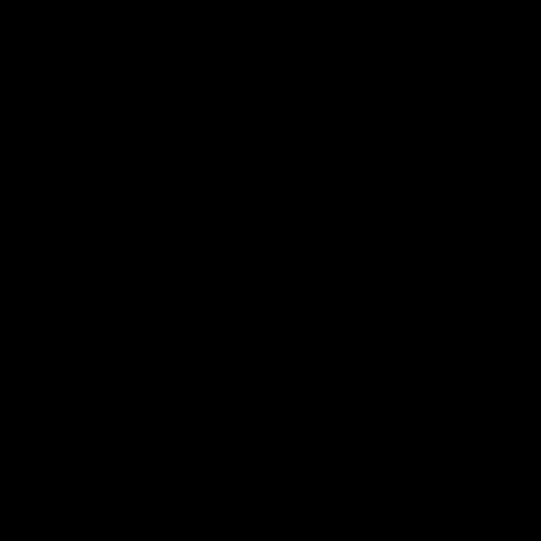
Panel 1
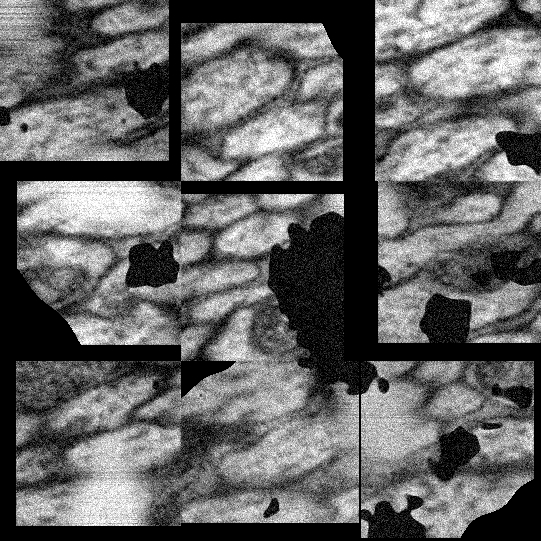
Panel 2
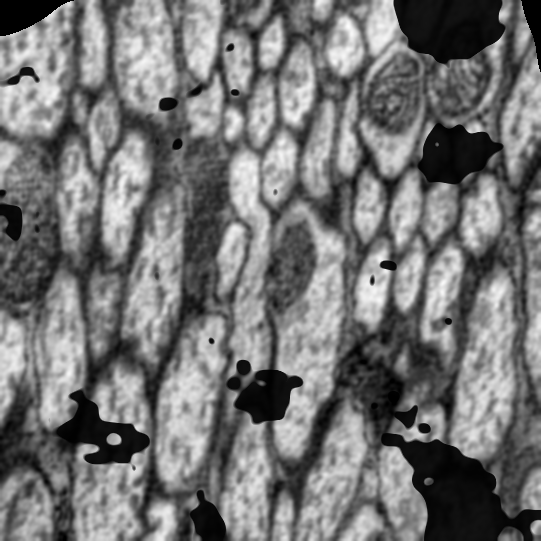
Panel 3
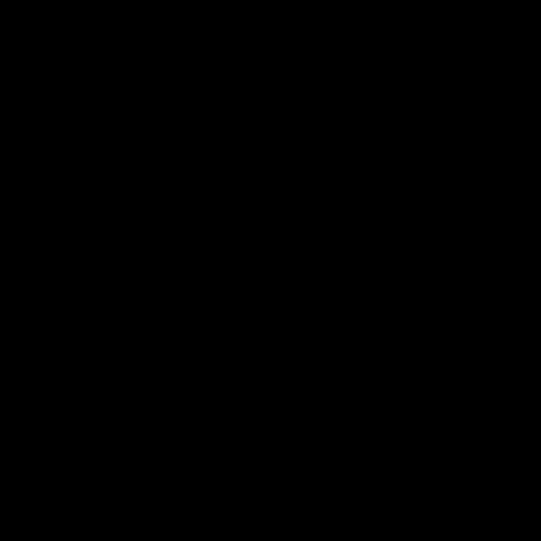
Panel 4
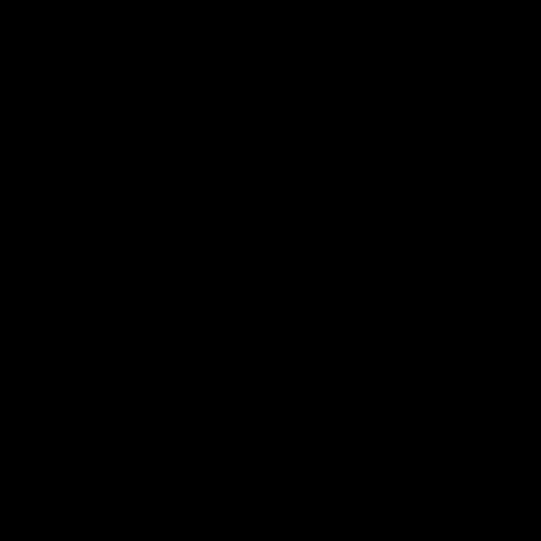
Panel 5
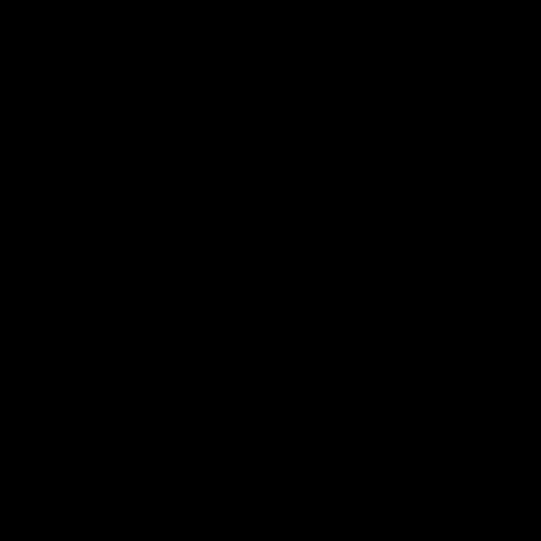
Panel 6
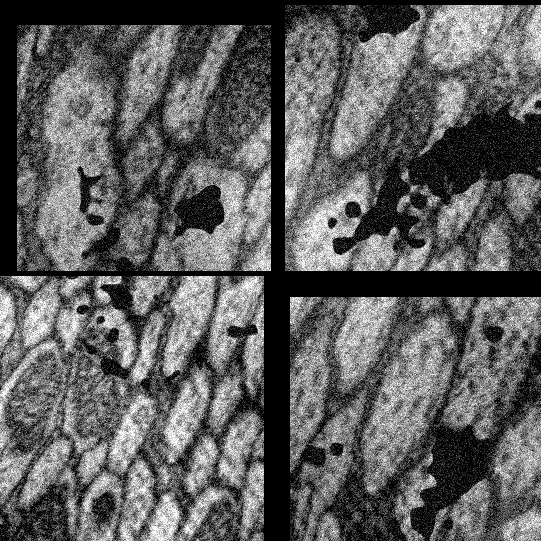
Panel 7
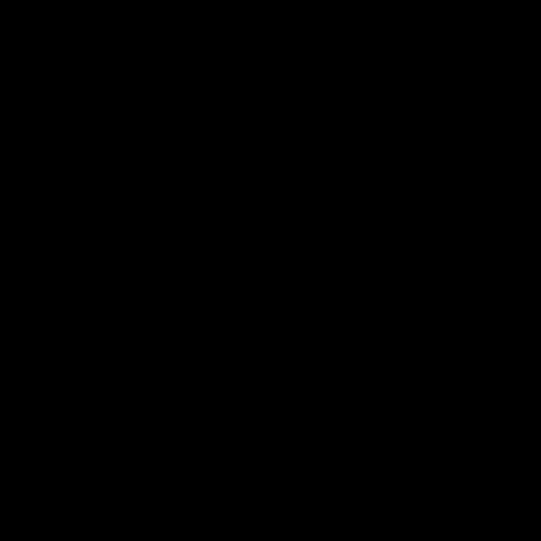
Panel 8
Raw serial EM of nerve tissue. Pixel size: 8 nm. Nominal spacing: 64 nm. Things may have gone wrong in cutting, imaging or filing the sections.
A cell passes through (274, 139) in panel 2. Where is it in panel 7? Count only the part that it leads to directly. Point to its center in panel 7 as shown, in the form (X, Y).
(257, 489)

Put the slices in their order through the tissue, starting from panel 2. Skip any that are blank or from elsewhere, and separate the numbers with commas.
2, 3, 7

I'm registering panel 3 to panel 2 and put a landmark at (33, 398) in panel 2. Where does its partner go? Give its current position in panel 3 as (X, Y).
(41, 253)

